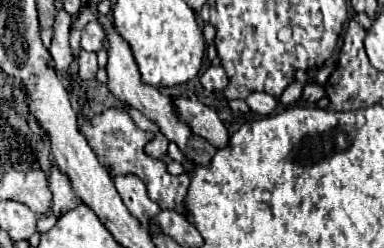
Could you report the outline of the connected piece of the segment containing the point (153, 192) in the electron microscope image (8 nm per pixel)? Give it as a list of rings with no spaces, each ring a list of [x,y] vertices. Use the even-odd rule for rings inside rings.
[[[109,108],[103,110],[101,114],[93,116],[91,120],[83,122],[81,126],[81,134],[89,140],[89,146],[95,148],[95,154],[99,158],[99,162],[107,168],[107,172],[115,178],[121,174],[133,174],[137,178],[141,178],[145,182],[147,194],[149,198],[153,198],[153,202],[157,202],[161,208],[167,210],[177,210],[179,214],[185,212],[183,210],[183,200],[187,196],[187,188],[189,188],[189,176],[187,174],[179,174],[173,176],[167,172],[167,164],[155,158],[149,158],[143,152],[143,146],[154,138],[153,132],[145,132],[141,130],[127,112],[123,112],[121,108]]]

